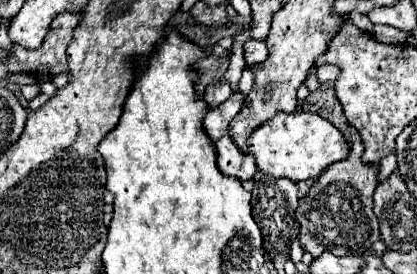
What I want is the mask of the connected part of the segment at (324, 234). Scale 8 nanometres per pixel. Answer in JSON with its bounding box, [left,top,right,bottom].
[296,126,380,258]

